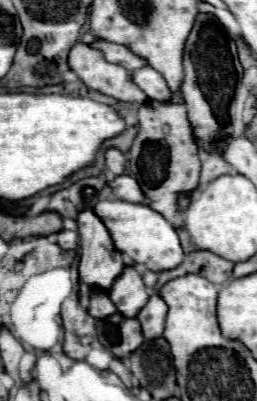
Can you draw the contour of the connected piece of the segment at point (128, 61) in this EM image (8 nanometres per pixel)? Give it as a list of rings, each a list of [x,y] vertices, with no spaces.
[[[100,39],[100,41],[92,43],[92,47],[100,49],[110,63],[118,63],[118,65],[126,67],[128,71],[136,71],[136,69],[142,69],[142,67],[148,65],[148,61],[144,57],[136,55],[134,51],[130,51],[124,45],[116,45],[116,43],[108,43],[108,41]]]

